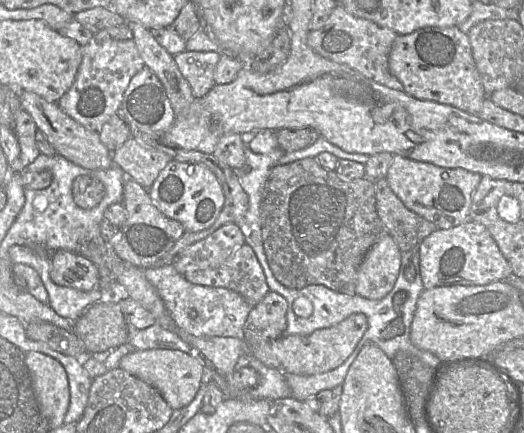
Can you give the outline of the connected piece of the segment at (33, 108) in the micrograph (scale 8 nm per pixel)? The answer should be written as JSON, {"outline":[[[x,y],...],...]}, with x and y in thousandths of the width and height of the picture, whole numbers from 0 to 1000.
{"outline":[[[55,210],[38,212],[36,229],[42,252],[61,268],[71,296],[86,309],[109,356],[172,395],[208,390],[218,381],[212,351],[193,328],[189,307],[166,298],[153,282],[126,263],[111,238],[92,236],[69,215]]]}

